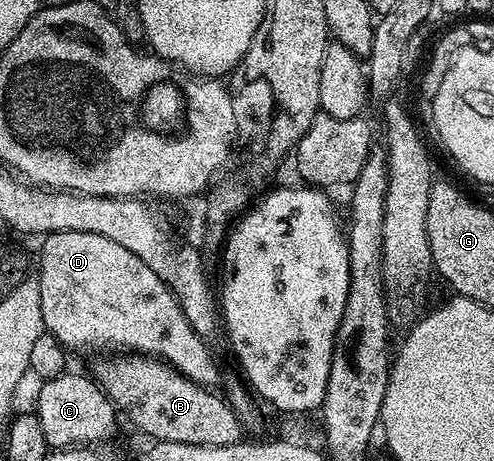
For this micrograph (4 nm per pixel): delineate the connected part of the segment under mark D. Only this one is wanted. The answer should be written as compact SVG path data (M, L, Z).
M79 231L51 233L41 245L41 274L36 274L39 283L39 295L43 303L43 323L46 330L59 339L66 351L73 349L77 353L99 351L109 355L144 355L155 357L172 365L175 371L182 373L202 387L213 387L217 381L217 367L209 354L210 346L187 323L187 315L179 307L175 295L139 259L131 255L127 247L119 247L112 239L103 239L103 235L91 235Z

